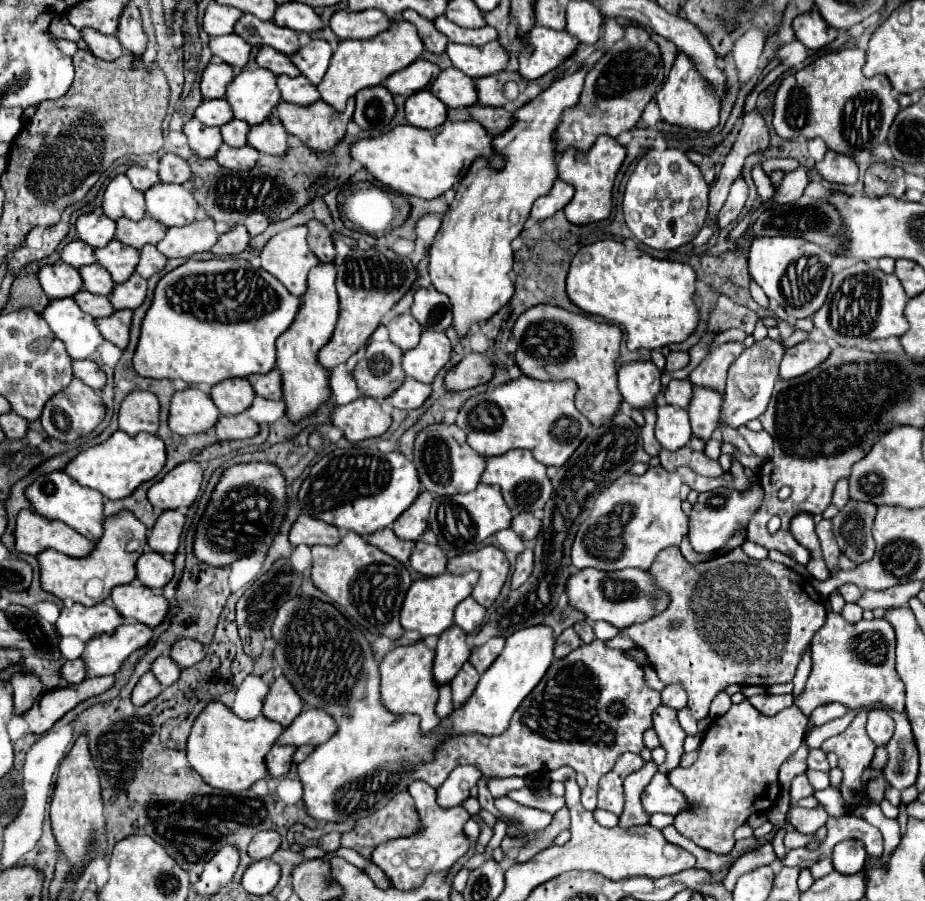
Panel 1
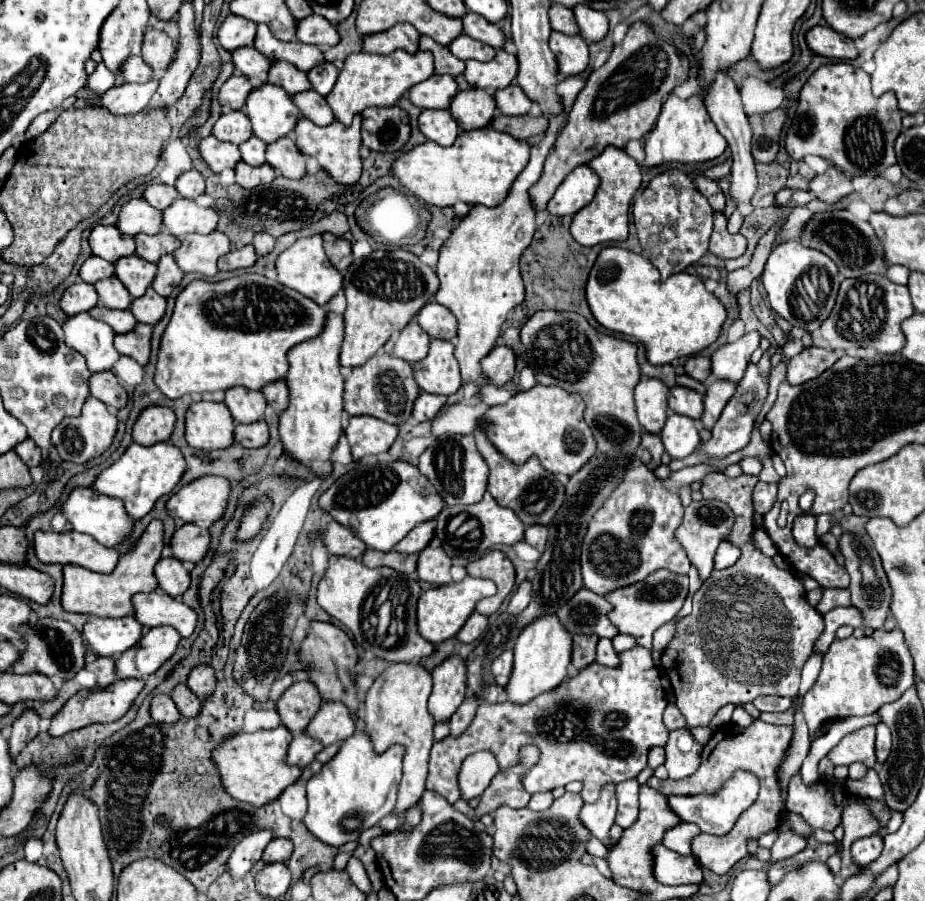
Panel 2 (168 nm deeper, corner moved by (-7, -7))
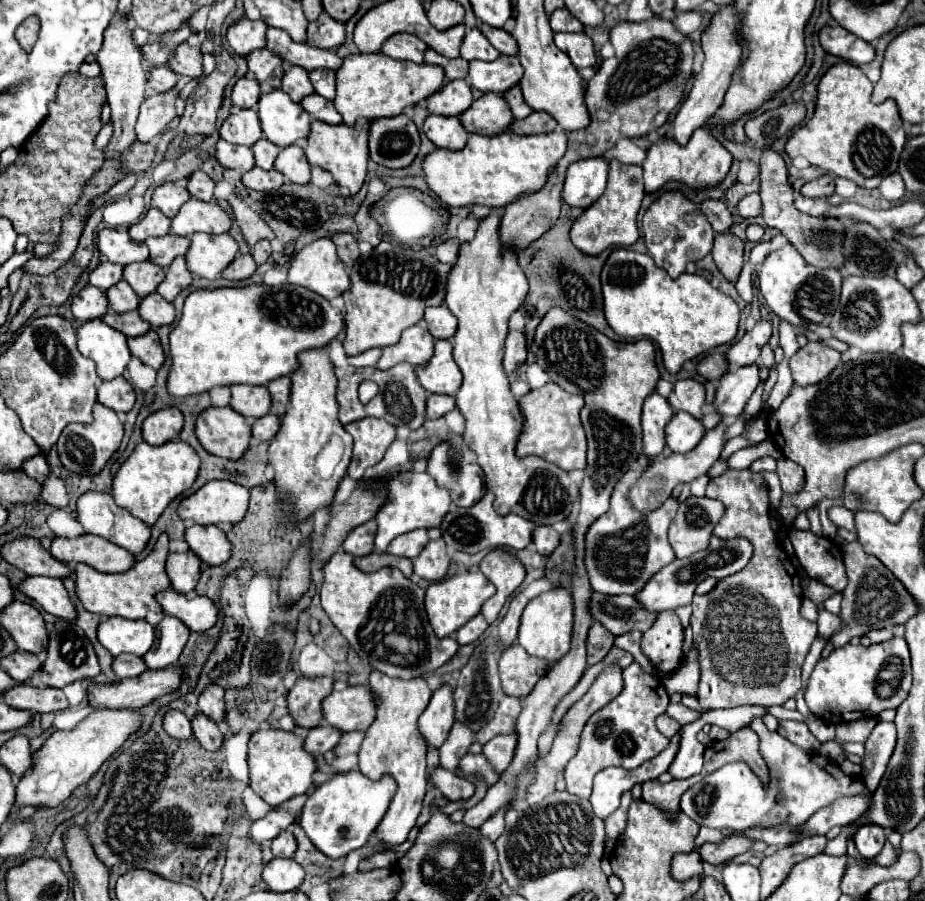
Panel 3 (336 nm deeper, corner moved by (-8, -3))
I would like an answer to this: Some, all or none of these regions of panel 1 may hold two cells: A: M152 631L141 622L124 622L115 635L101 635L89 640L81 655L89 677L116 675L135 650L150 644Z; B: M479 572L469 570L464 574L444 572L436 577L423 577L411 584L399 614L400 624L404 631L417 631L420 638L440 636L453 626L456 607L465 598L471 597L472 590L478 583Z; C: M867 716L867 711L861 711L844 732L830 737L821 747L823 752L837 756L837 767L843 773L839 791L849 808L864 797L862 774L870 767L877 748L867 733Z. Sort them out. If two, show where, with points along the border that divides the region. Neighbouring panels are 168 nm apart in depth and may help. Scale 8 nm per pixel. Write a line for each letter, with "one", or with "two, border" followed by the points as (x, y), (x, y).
A: one
B: one
C: one

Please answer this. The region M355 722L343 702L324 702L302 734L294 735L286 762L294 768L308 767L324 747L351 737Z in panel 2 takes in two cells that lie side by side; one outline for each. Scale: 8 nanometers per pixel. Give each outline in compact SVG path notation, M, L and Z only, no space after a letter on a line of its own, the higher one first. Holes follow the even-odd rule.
M324 702L303 734L327 747L351 737L355 729L355 722L343 702Z
M305 734L294 735L287 750L286 762L294 768L308 767L313 762L315 756L323 750L324 745L321 742Z

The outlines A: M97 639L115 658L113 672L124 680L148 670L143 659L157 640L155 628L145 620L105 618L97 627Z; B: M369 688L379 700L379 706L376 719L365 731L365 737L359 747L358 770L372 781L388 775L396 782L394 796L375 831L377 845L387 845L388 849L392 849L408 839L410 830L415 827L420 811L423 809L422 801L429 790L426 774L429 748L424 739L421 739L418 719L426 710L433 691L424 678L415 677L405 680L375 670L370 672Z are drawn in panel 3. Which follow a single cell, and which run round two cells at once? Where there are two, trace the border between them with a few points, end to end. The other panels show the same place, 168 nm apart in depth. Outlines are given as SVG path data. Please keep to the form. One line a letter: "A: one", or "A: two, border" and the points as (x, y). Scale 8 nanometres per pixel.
A: two, border (142, 656), (133, 653), (123, 653), (117, 654), (114, 657)
B: one

